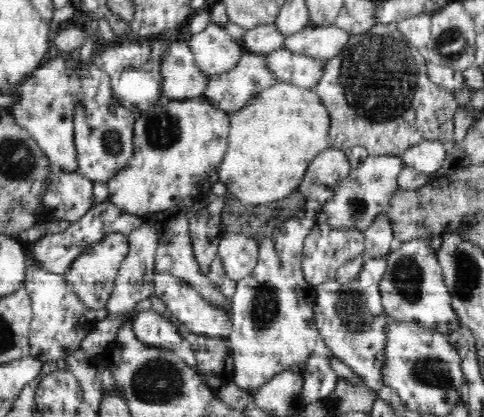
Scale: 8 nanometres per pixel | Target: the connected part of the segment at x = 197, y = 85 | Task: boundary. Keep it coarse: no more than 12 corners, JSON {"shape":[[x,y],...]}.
{"shape":[[171,43],[161,61],[163,100],[204,96],[209,75],[189,44]]}

